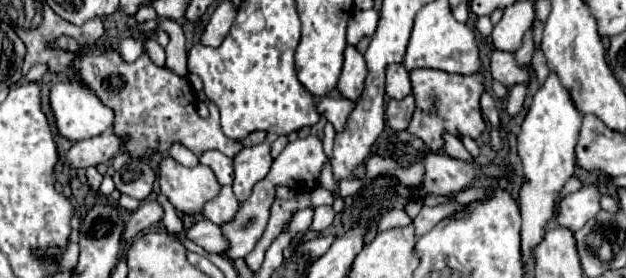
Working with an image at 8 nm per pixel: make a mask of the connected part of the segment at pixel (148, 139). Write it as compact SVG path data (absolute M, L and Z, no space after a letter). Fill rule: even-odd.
M113 48L83 50L75 60L77 74L87 86L115 112L115 134L131 134L125 150L133 158L147 158L155 152L167 152L175 142L187 146L191 152L201 156L207 150L221 150L225 156L233 158L243 146L251 146L263 140L263 134L251 134L245 142L235 142L225 138L221 132L219 109L212 102L208 118L197 114L197 100L193 86L187 78L175 74L171 68L157 66L147 54L137 58L133 64L121 60L119 52Z

